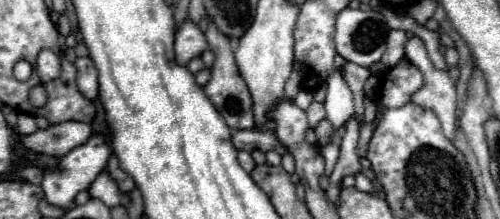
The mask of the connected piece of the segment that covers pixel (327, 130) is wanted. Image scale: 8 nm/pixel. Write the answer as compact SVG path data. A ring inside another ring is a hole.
M324 119L324 121L318 123L318 127L314 131L316 131L316 137L318 137L318 145L326 145L330 141L330 135L332 135L332 125Z

